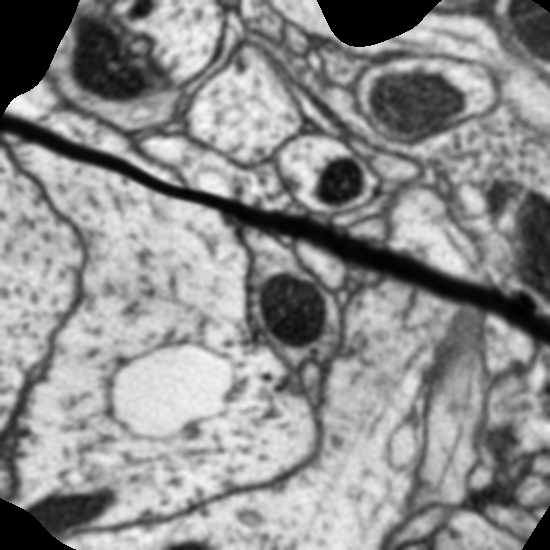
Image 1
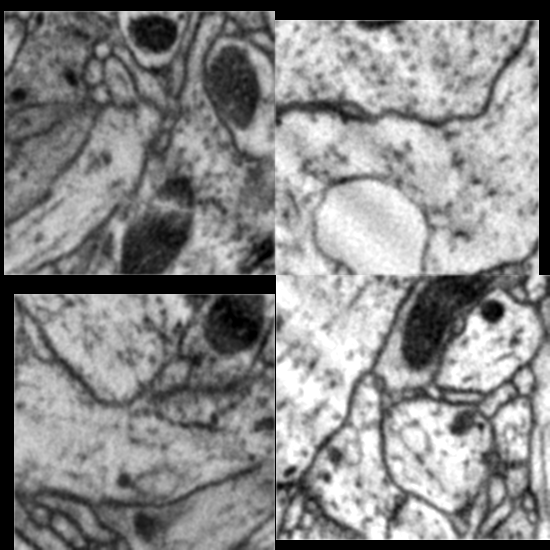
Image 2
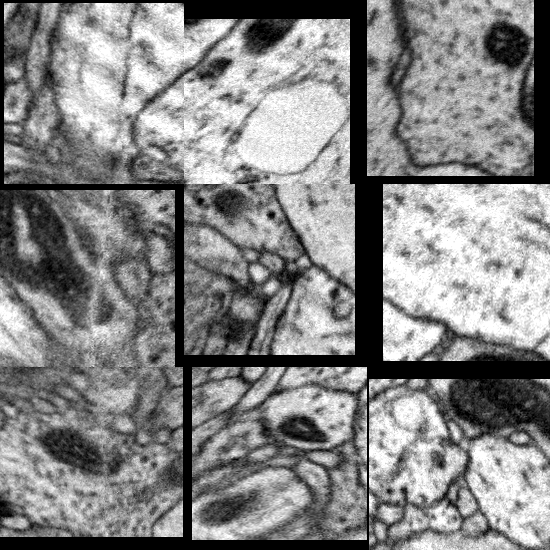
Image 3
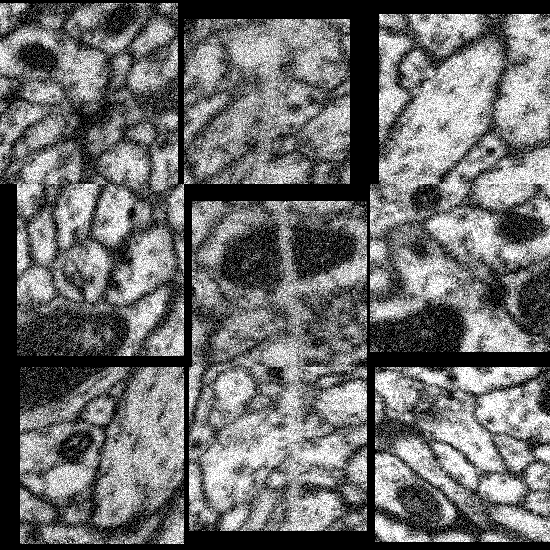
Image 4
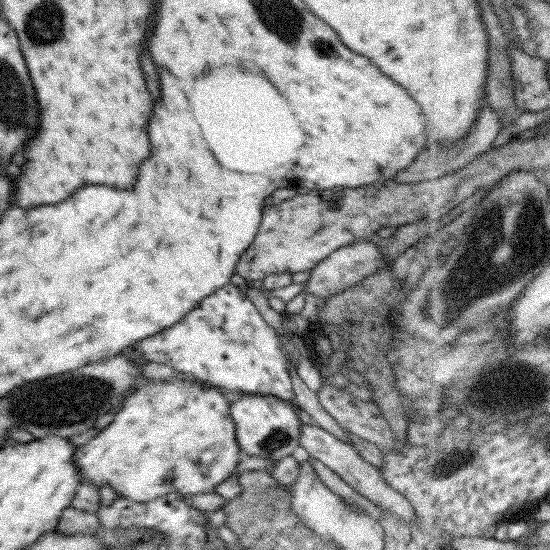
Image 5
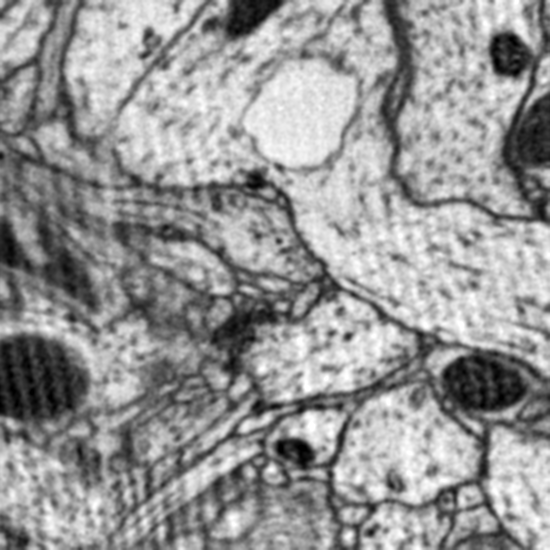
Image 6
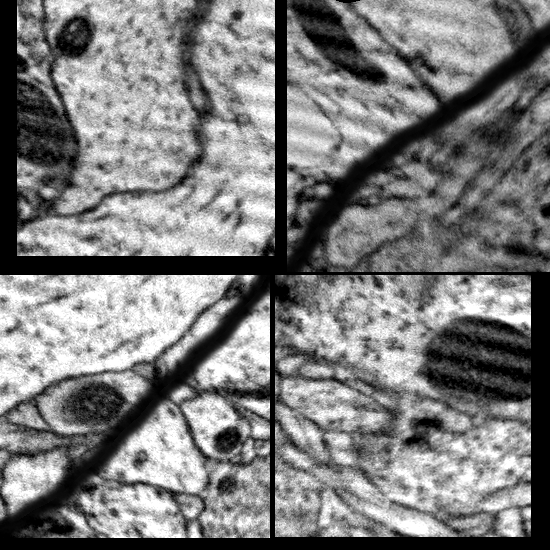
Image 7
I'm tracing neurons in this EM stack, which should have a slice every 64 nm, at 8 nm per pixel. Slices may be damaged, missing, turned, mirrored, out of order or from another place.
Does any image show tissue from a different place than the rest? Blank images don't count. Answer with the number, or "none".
4

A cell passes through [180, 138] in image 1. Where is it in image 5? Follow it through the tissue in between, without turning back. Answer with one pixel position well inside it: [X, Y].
[227, 341]

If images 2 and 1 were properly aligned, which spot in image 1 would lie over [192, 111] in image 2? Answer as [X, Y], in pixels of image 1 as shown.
[433, 156]

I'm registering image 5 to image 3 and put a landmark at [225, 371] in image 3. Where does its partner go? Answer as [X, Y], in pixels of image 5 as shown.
[330, 380]

